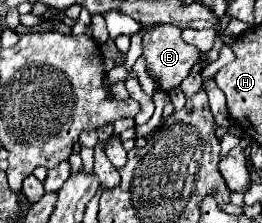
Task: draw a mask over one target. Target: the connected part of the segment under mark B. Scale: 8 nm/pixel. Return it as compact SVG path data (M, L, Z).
M162 24L144 32L144 56L148 70L160 78L166 92L180 86L190 74L200 52L182 40L182 30L172 24Z

